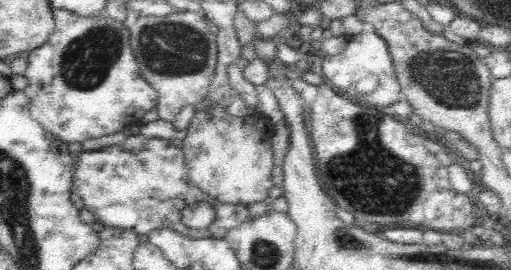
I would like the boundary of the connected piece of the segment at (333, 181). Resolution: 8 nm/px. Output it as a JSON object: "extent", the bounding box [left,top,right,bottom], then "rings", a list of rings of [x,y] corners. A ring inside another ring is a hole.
{"extent":[290,75,475,234],"rings":[[[298,75],[290,80],[292,89],[304,102],[305,123],[312,144],[315,168],[324,194],[340,208],[354,215],[355,226],[390,226],[390,228],[424,228],[440,233],[462,234],[475,224],[467,194],[452,190],[449,181],[449,167],[442,166],[425,148],[422,136],[416,136],[410,125],[385,114],[372,105],[352,102],[352,99],[337,94],[326,82],[324,84],[307,84]]]}

